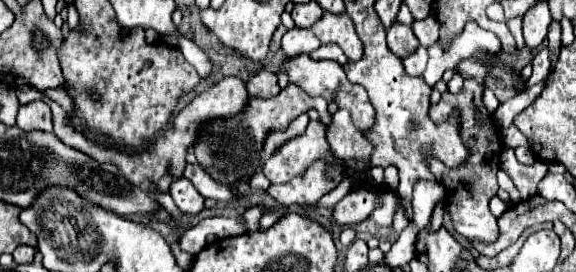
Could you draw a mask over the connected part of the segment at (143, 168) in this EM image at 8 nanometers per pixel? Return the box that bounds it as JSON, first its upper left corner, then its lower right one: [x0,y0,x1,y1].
[17,77,247,185]

